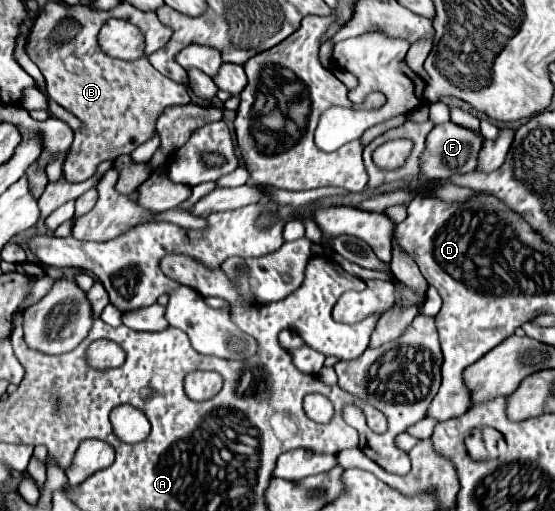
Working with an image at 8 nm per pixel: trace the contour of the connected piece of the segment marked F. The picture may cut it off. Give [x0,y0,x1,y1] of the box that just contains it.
[422,122,484,178]

